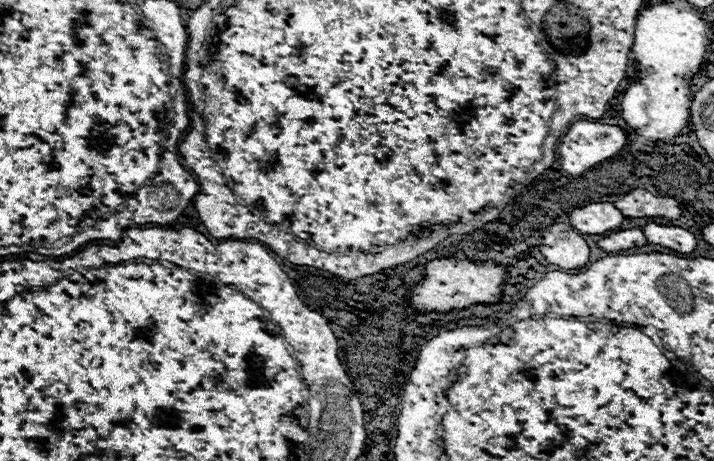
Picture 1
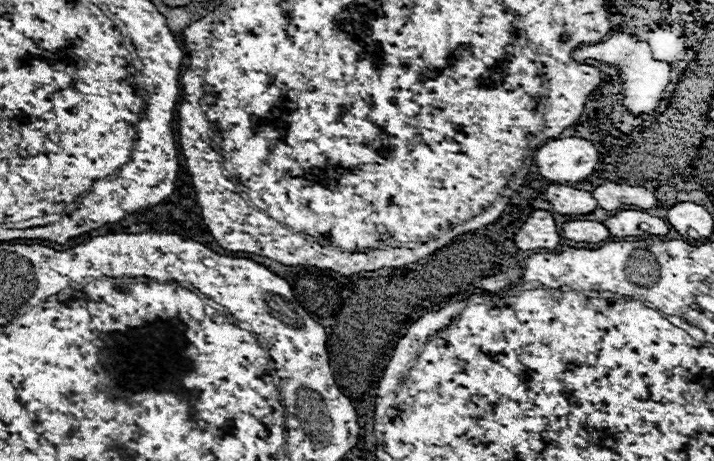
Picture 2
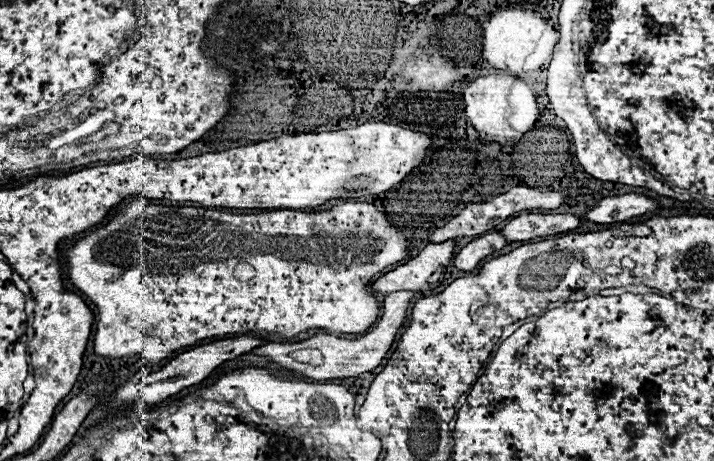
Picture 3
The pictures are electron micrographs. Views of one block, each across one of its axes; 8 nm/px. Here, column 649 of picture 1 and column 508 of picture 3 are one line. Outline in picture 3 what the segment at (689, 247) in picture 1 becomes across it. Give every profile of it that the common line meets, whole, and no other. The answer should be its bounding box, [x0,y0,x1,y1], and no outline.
[502,214,584,242]

